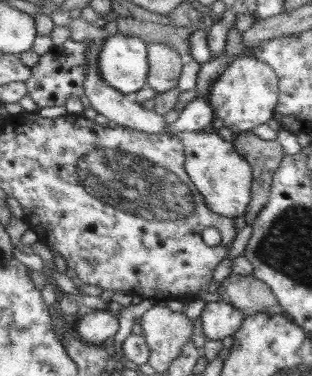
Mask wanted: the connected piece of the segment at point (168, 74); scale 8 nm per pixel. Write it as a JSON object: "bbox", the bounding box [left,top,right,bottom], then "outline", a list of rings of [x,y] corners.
{"bbox":[147,44,183,93],"outline":[[[147,44],[147,61],[149,64],[147,87],[152,87],[156,93],[162,93],[178,85],[183,61],[173,49],[164,44]]]}

